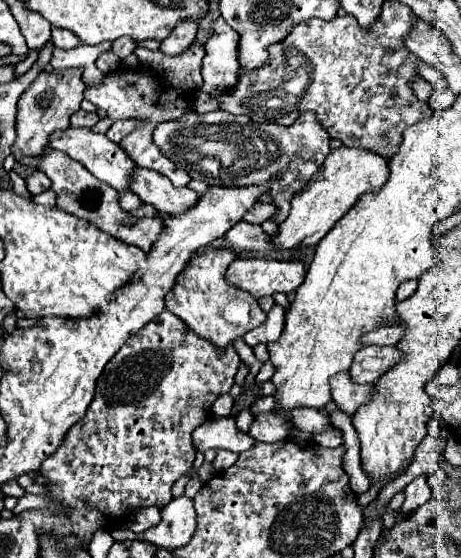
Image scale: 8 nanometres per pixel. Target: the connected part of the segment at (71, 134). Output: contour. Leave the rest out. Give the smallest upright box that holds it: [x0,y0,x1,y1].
[49,127,135,193]

